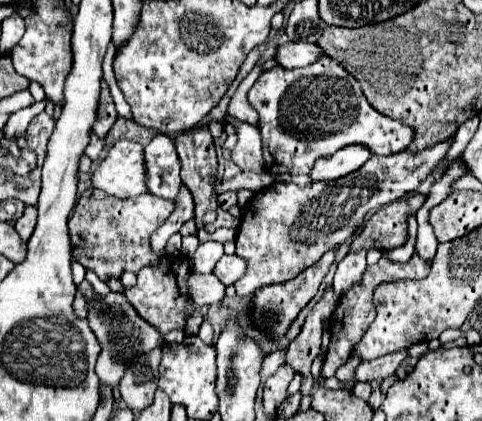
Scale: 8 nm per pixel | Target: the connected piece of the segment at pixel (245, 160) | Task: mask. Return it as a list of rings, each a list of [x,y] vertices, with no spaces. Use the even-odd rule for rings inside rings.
[[[231,117],[225,119],[227,123],[233,123],[237,127],[237,147],[233,149],[233,161],[239,165],[243,171],[253,171],[253,173],[263,173],[263,153],[261,153],[261,135],[259,129],[235,121]]]

